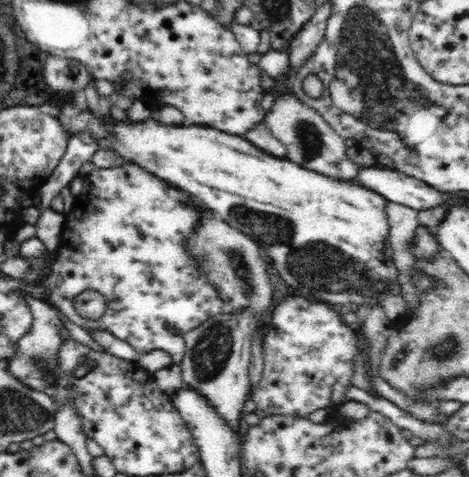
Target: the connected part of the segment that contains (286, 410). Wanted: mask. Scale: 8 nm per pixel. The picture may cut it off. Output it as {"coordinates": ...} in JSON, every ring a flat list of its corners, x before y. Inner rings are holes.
{"coordinates":[[295,293,295,295,288,295,280,300,271,313,270,330,266,332,266,337,263,338,262,344,264,351,263,374,260,382,251,392,250,398,256,403,259,410,268,415,292,415,300,418,306,418,306,416,309,416,313,418,316,410,329,410,332,402,338,404,342,401,344,399,344,392,352,386,350,383,350,378,352,378,352,375,354,374,352,371,352,358,354,358,356,354,362,352,360,351,360,348,358,348,358,338,356,337,356,332,354,332,353,326,348,326,342,322,341,315,338,313,338,309,336,307,331,306,327,302,309,300,308,298,300,296,297,293]]}

